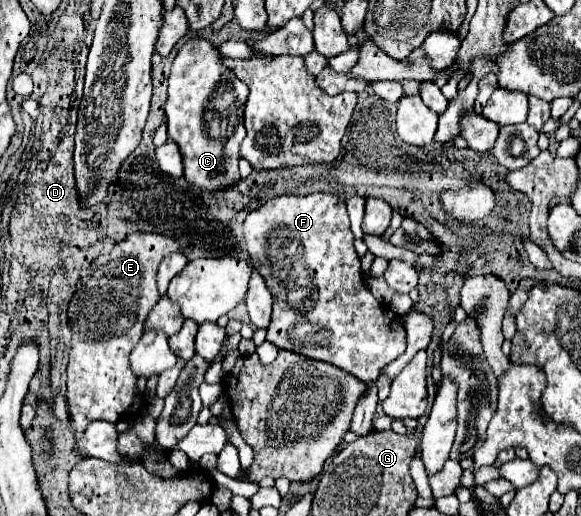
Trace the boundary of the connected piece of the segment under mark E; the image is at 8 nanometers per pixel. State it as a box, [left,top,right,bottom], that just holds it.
[68,234,178,436]

